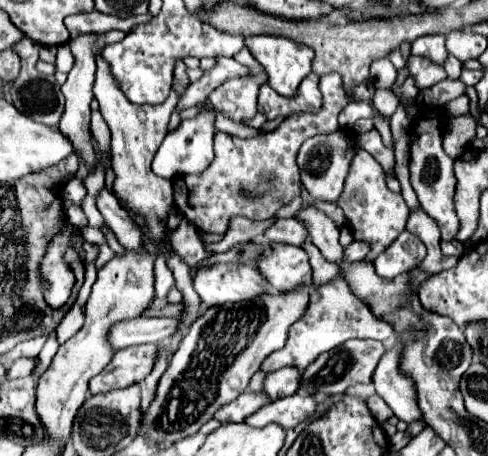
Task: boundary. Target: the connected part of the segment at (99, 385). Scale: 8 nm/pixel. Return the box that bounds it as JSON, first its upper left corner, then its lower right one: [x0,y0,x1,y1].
[89,344,157,394]

